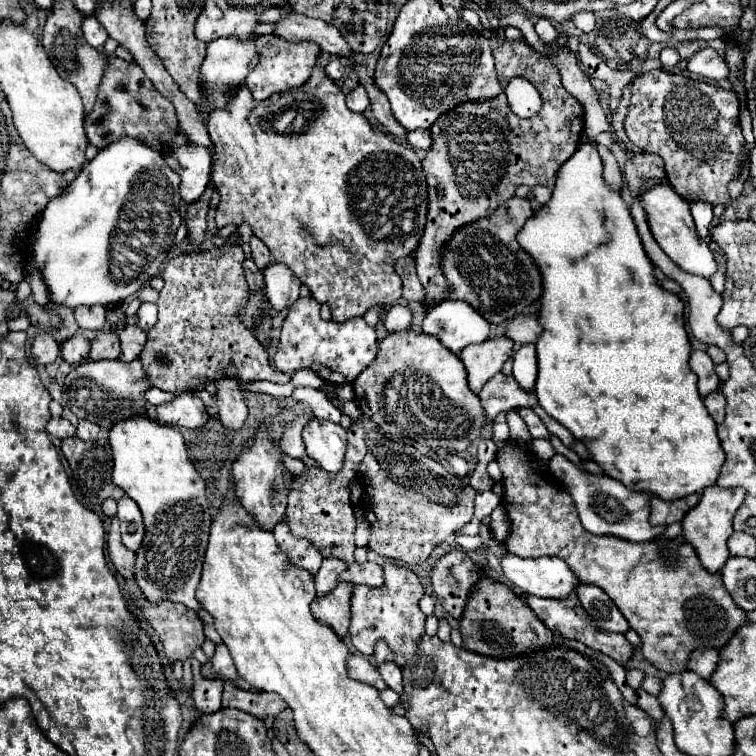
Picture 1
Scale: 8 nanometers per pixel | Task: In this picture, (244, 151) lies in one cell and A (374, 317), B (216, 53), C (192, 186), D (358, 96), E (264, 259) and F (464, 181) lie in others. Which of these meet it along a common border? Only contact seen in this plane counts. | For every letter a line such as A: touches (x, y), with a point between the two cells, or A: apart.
A: touches (374, 306)
B: touches (228, 100)
C: touches (210, 168)
D: touches (349, 107)
E: touches (265, 246)
F: touches (427, 205)

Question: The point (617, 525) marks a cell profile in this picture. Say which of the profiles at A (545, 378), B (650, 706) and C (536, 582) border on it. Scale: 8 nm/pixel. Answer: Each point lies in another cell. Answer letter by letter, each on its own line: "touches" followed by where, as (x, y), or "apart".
A: touches (619, 481)
B: apart
C: apart

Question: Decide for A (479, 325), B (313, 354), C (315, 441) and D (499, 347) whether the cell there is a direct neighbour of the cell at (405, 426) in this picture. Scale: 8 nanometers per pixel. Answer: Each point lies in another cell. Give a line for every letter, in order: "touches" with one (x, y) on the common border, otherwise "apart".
A: touches (441, 343)
B: touches (368, 364)
C: apart
D: touches (466, 376)

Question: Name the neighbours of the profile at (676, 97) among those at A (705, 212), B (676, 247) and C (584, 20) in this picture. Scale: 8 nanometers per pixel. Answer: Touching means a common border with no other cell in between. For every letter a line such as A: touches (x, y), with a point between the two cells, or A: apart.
A: touches (702, 201)
B: touches (677, 193)
C: apart

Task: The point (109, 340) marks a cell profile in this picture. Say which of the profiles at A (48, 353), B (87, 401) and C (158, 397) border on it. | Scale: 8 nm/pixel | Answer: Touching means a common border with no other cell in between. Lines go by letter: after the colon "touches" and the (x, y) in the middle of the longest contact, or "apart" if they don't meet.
A: apart
B: touches (103, 359)
C: apart

